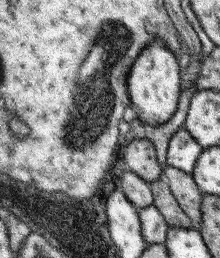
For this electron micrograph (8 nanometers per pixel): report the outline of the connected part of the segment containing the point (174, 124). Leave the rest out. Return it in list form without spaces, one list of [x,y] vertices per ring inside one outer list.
[[[193,83],[187,89],[181,91],[179,96],[178,108],[173,117],[164,124],[157,127],[145,126],[146,137],[151,140],[156,148],[156,155],[158,156],[158,163],[162,165],[162,169],[167,168],[166,165],[166,154],[168,151],[168,144],[170,137],[179,129],[184,127],[185,119],[189,110],[189,104],[191,98],[198,89],[196,83]]]

